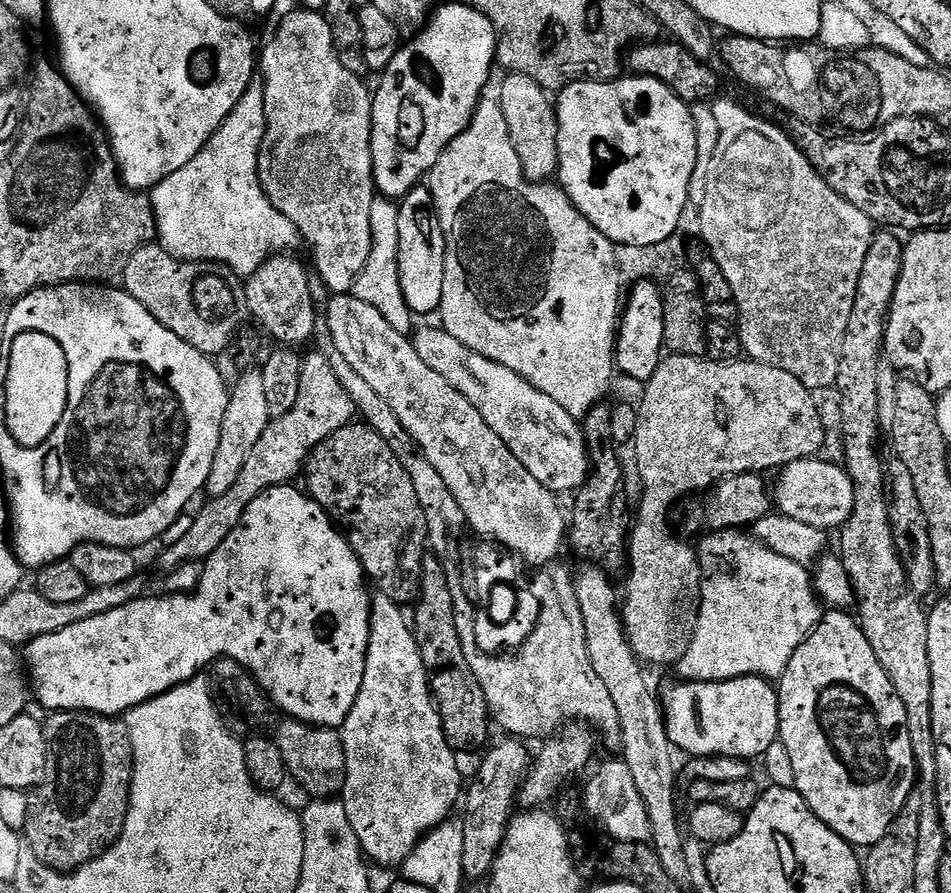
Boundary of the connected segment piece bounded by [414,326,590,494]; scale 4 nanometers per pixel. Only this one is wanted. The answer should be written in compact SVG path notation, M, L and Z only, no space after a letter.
M435 327L415 329L418 358L422 358L430 370L438 370L454 390L470 398L474 410L486 418L490 430L506 442L514 458L518 458L542 486L557 494L572 494L581 489L590 473L588 444L584 440L581 421L569 409L558 406L554 398L530 386L526 378L514 374L514 370L462 346L462 342L443 327Z

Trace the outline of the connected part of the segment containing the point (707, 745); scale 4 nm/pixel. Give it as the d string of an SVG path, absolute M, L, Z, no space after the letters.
M763 676L676 682L663 694L662 707L673 749L681 748L692 756L752 760L763 757L780 734L780 697Z

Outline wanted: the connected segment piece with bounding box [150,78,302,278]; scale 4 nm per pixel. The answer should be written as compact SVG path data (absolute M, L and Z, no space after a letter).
M256 78L253 79L251 86L246 90L246 94L242 94L238 106L234 106L232 113L224 119L220 129L208 139L208 145L190 162L186 162L186 166L182 166L182 170L170 174L162 183L151 189L152 209L156 215L156 234L161 248L165 248L171 256L175 256L181 262L209 260L212 264L225 264L236 276L247 278L255 274L272 256L287 253L289 250L296 250L292 248L298 246L301 247L300 231L294 226L294 222L290 222L290 218L286 218L286 214L282 214L272 205L270 198L264 192L263 186L260 185L260 147L264 141L265 134L266 98L264 97L264 82L263 79Z

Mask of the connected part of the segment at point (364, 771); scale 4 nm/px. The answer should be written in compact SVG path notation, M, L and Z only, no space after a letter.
M383 594L373 595L370 603L370 638L362 690L358 690L358 698L343 728L339 729L346 750L346 782L342 799L365 857L373 865L396 868L432 829L453 815L452 807L462 796L462 784L460 788L460 768L456 765L458 756L448 745L440 710L428 683L428 671L424 669L422 654L416 645L413 625L409 617L408 620L404 617L405 609Z

